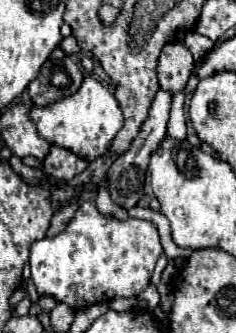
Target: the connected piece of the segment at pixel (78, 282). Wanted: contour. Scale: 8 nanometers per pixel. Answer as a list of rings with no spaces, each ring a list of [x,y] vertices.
[[[83,202],[65,232],[31,244],[31,278],[39,296],[51,294],[57,302],[81,310],[111,298],[139,296],[149,286],[161,252],[159,234],[151,222],[137,218],[119,222],[101,216],[93,202]]]

